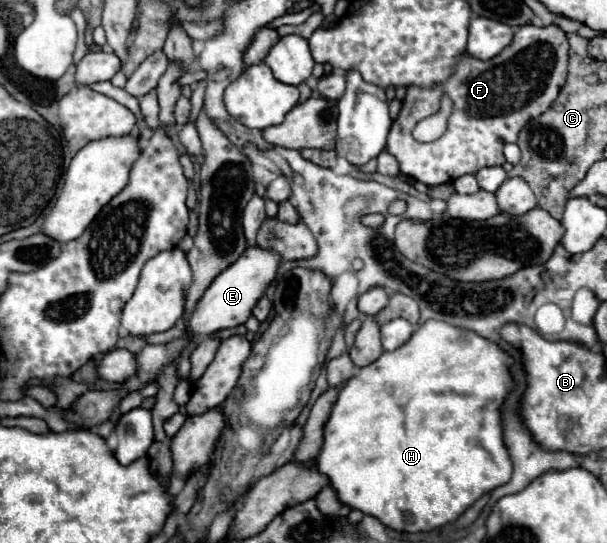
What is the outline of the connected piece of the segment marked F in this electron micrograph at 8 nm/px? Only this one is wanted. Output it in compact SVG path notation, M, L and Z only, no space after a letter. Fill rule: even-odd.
M526 24L516 28L512 42L492 60L476 60L462 54L452 76L432 88L410 86L398 118L392 122L384 152L398 158L402 174L438 186L454 182L464 174L476 174L484 166L500 166L506 162L504 144L516 142L518 132L534 118L544 114L556 100L566 82L568 38L558 26L538 28ZM442 96L450 96L454 110L448 118L446 132L428 144L412 138L414 126L440 110Z

